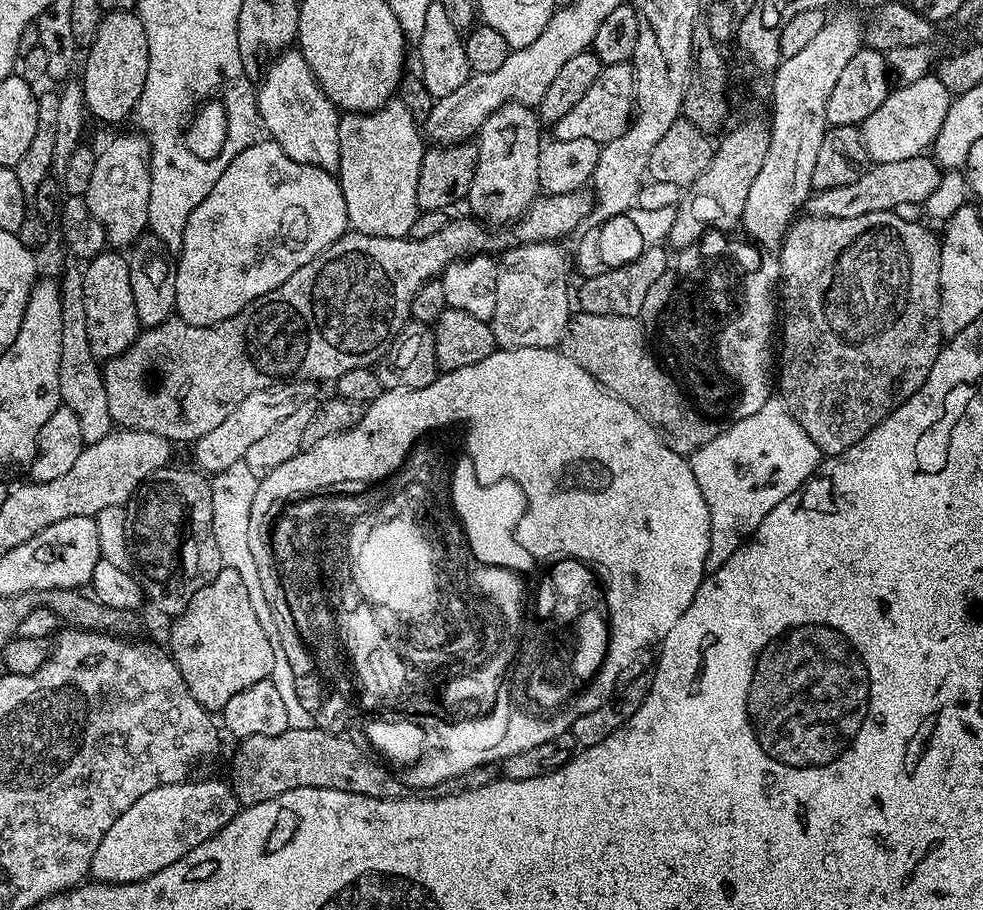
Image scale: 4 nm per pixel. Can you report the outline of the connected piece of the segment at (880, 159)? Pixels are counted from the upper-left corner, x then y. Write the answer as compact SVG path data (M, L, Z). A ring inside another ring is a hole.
M934 74L896 87L889 91L886 102L882 102L882 106L878 106L878 110L874 110L874 114L865 119L860 128L869 161L878 164L902 162L906 158L925 153L933 145L954 99L952 93L946 90L946 86L942 86L942 82Z

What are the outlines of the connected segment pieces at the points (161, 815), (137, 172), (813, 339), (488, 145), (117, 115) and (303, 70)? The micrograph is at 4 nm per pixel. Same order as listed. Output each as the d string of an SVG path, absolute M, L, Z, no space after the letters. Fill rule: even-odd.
M185 779L178 784L158 786L158 790L142 794L142 798L138 798L138 802L134 802L134 806L130 806L130 810L126 810L126 814L122 814L122 818L118 818L118 822L114 822L110 830L106 830L98 850L94 853L90 873L93 881L101 884L129 884L142 878L150 878L150 874L158 874L158 870L190 854L194 846L202 846L202 842L216 836L222 830L222 826L226 826L234 819L238 811L238 801L231 787L223 779L222 781L192 779Z
M136 130L131 131L125 136L114 137L104 149L96 152L90 190L86 190L84 195L90 214L102 222L105 241L116 250L131 246L139 236L144 235L150 224L152 171L149 160L152 147L148 145L147 136Z
M894 211L871 212L870 214L858 214L858 218L814 218L808 216L797 219L784 233L784 239L778 249L780 284L782 285L782 336L784 332L784 357L781 360L779 357L778 360L778 396L779 399L784 401L784 404L790 410L790 414L798 422L798 426L802 426L802 430L806 430L806 434L810 434L810 442L814 442L814 446L818 446L825 457L837 456L839 452L850 450L850 446L854 446L854 442L866 438L866 434L870 434L870 430L874 430L874 426L881 424L889 414L898 406L902 406L918 391L922 386L922 382L926 382L926 378L930 374L930 366L934 366L934 362L938 358L942 347L942 333L940 330L940 240L937 233L935 236L930 229L923 228L923 226L924 224L920 222L916 223L898 218L898 214Z
M503 104L482 122L474 137L476 165L474 178L466 204L472 207L471 215L488 226L508 226L523 216L538 195L538 154L542 147L540 140L541 121L537 113L526 104Z
M135 11L130 12L105 12L102 22L98 26L98 34L94 42L87 45L88 57L83 57L84 77L84 106L96 120L101 120L104 124L116 124L119 120L124 120L133 115L136 111L136 103L142 94L142 86L146 86L146 70L150 62L148 53L148 39L146 30L142 26L139 16Z
M281 51L273 60L276 61L265 70L264 77L261 78L260 84L258 80L258 87L254 92L254 105L256 104L254 108L259 113L263 131L271 139L275 140L278 146L282 146L282 150L294 162L309 164L326 172L335 173L340 166L340 159L338 158L338 125L340 125L341 113L336 105L326 98L326 94L320 88L320 83L314 78L310 66L304 61L299 51Z

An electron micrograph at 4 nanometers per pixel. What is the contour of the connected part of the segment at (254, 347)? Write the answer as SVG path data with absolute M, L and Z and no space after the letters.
M472 218L467 219L449 219L448 224L442 226L442 230L438 230L438 234L430 234L430 238L422 238L421 240L410 240L403 236L378 238L370 234L349 230L344 233L342 238L338 238L333 244L326 246L326 250L322 250L322 254L310 258L310 262L306 262L306 266L294 270L294 274L290 274L290 278L286 278L286 282L282 282L282 286L270 290L270 294L258 297L253 304L246 305L241 312L234 314L234 318L226 318L226 322L218 322L214 326L190 326L185 320L173 318L153 328L143 329L127 350L107 361L102 368L104 389L106 390L106 406L110 408L110 418L113 425L130 432L153 432L166 437L170 442L177 442L176 440L195 442L202 439L206 434L210 434L210 430L222 426L222 421L234 411L234 406L238 406L238 402L242 402L242 398L246 398L258 390L266 390L274 384L285 382L317 382L316 380L335 382L339 376L346 374L346 370L372 368L376 361L382 359L388 347L392 345L392 339L404 329L405 324L409 323L412 314L410 302L413 301L414 294L426 281L439 277L448 265L465 256L496 254L509 247L510 241L508 241L507 234L504 233L507 231L497 231L500 233L495 236L492 233L495 231L489 230L483 223Z

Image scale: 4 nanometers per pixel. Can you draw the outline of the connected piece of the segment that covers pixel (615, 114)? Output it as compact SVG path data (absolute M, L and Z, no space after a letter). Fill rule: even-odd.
M631 63L605 64L598 78L582 98L554 125L555 139L590 138L597 142L607 142L618 138L627 130L636 102L636 79Z

